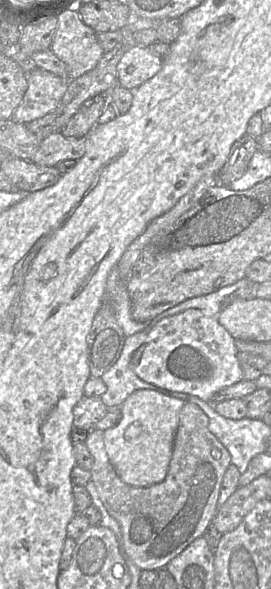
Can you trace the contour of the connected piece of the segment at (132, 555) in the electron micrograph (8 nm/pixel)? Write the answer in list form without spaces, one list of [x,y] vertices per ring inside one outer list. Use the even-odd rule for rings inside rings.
[[[185,402],[179,413],[167,475],[162,482],[148,487],[124,483],[109,461],[103,431],[88,431],[84,444],[93,457],[91,481],[108,514],[121,527],[126,556],[140,570],[157,571],[165,568],[195,539],[202,537],[213,522],[223,476],[231,464],[231,457],[209,431],[208,424],[207,415],[196,404]]]

